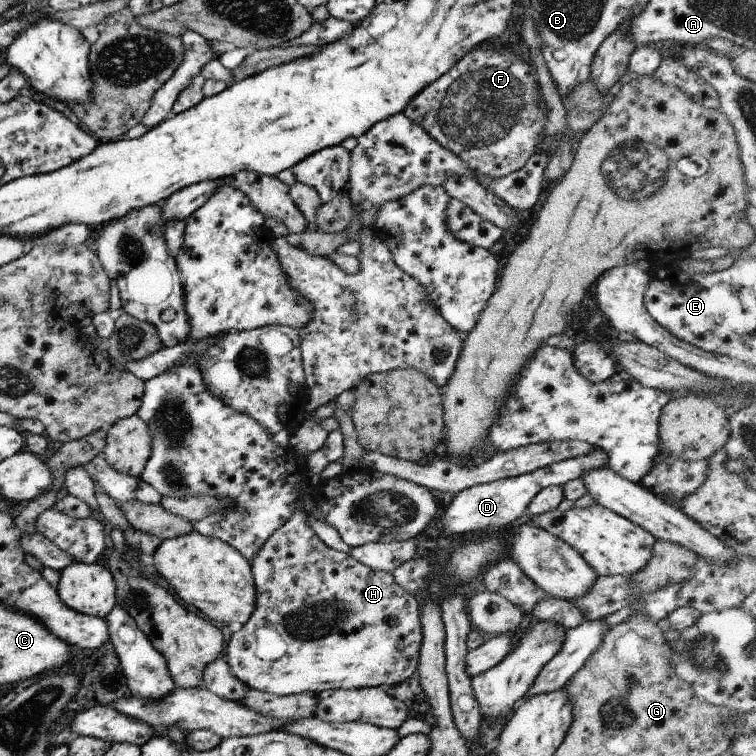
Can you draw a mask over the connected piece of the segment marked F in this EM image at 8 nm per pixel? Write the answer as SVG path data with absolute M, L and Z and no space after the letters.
M474 48L462 56L446 74L414 96L404 108L403 114L436 140L442 148L460 156L468 170L478 178L498 178L509 176L526 165L531 155L536 153L538 142L549 130L550 108L541 92L537 74L530 61L506 51L482 50Z

